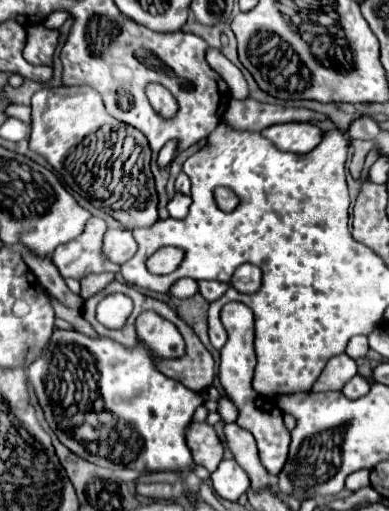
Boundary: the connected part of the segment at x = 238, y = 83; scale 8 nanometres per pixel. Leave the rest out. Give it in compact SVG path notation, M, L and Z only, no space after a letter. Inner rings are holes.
M207 49L207 63L225 79L225 83L229 85L231 97L235 99L245 99L249 95L247 89L247 81L241 73L241 69L237 69L221 51L217 49Z

